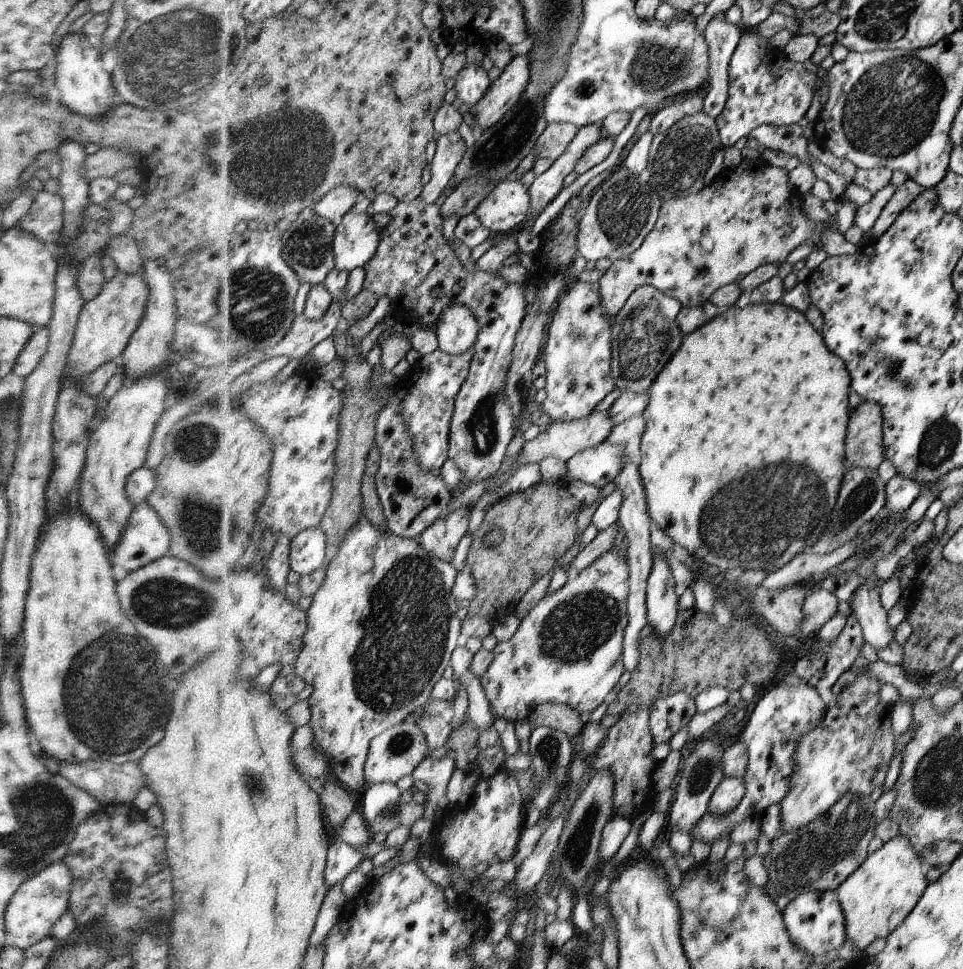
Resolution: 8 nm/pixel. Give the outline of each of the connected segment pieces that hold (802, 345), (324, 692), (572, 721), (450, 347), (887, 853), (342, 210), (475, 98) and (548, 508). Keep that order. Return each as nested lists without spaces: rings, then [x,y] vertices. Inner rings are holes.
[[[748,303],[748,306],[744,308],[731,306],[730,308],[723,309],[714,318],[710,319],[708,324],[704,324],[700,330],[696,329],[696,332],[683,335],[682,346],[678,348],[678,352],[672,355],[672,358],[667,362],[667,366],[657,374],[657,377],[652,380],[651,387],[648,390],[649,401],[646,408],[643,410],[643,417],[646,421],[646,427],[643,432],[641,440],[641,464],[639,465],[639,475],[641,476],[641,483],[645,488],[645,494],[647,498],[647,509],[651,520],[656,522],[657,526],[663,530],[663,532],[672,538],[674,543],[680,544],[688,550],[690,556],[696,559],[704,560],[706,564],[710,566],[718,566],[721,572],[726,570],[732,570],[732,568],[743,568],[744,570],[750,569],[766,569],[768,572],[776,571],[774,567],[774,560],[780,558],[788,542],[786,540],[806,540],[808,549],[824,532],[826,525],[830,520],[830,513],[834,508],[837,501],[838,491],[840,490],[842,479],[847,472],[845,466],[846,458],[846,438],[847,438],[847,426],[848,426],[848,388],[850,388],[851,373],[847,370],[847,365],[835,352],[833,352],[827,344],[824,344],[825,340],[822,340],[823,334],[818,334],[812,324],[806,320],[806,316],[802,314],[802,311],[788,308],[788,305],[778,303]]]
[[[365,516],[347,534],[339,552],[331,555],[325,571],[327,579],[323,587],[314,596],[313,603],[308,610],[309,627],[305,636],[305,647],[295,665],[294,672],[314,688],[308,702],[313,712],[310,726],[315,734],[316,746],[324,751],[329,758],[332,758],[332,772],[337,780],[350,792],[352,790],[356,792],[356,790],[362,790],[366,786],[366,782],[369,781],[366,776],[366,765],[371,753],[372,741],[388,729],[411,719],[416,712],[424,710],[425,706],[432,702],[432,692],[434,692],[436,684],[442,680],[448,666],[453,664],[453,654],[459,647],[458,642],[460,642],[460,636],[462,636],[462,620],[458,619],[460,604],[458,604],[459,600],[453,593],[460,572],[451,562],[443,561],[429,553],[423,543],[418,544],[414,539],[396,535],[390,528],[384,534],[372,522],[369,522]]]
[[[551,702],[537,704],[531,710],[528,720],[534,727],[546,725],[563,730],[570,740],[578,738],[584,726],[579,712],[571,706]]]
[[[453,304],[437,324],[441,348],[453,355],[467,353],[481,335],[479,321],[463,304]]]
[[[898,835],[874,851],[836,890],[846,916],[847,939],[860,951],[867,951],[879,938],[886,940],[910,916],[926,888],[927,868],[908,837]]]
[[[340,185],[331,190],[317,205],[316,212],[330,219],[337,226],[342,224],[344,217],[358,204],[361,192],[350,185]]]
[[[475,63],[468,64],[456,76],[456,85],[458,100],[462,100],[465,104],[469,104],[472,108],[480,99],[483,98],[484,93],[491,86],[490,78],[487,71],[482,65]]]
[[[540,480],[526,490],[500,497],[487,510],[478,530],[473,532],[471,546],[469,546],[468,572],[475,580],[477,593],[470,601],[471,605],[467,610],[468,616],[476,615],[476,618],[488,618],[494,624],[502,622],[508,615],[515,615],[516,610],[520,610],[520,602],[524,602],[524,598],[528,598],[528,589],[535,582],[540,582],[540,578],[544,578],[544,574],[550,572],[554,564],[557,564],[558,558],[564,556],[564,553],[576,542],[576,538],[578,538],[576,516],[582,506],[582,503],[570,494],[566,482],[557,484]],[[493,528],[501,528],[504,531],[504,538],[497,547],[489,549],[482,544],[482,538]]]

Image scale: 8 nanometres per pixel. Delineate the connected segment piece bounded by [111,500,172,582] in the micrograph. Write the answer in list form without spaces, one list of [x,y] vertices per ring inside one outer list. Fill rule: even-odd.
[[[147,500],[137,504],[132,511],[130,522],[127,524],[127,529],[124,531],[118,546],[112,551],[111,562],[116,582],[126,578],[132,571],[166,555],[171,547],[171,540],[169,530],[161,521],[160,515],[154,510],[154,507]]]

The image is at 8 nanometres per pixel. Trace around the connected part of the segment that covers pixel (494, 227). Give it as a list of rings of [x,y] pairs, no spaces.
[[[513,176],[498,183],[477,206],[474,214],[490,233],[510,232],[526,218],[530,203],[528,188],[524,188],[520,178]]]

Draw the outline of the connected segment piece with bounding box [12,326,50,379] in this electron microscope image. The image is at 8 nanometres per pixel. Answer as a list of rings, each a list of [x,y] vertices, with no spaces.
[[[48,327],[36,328],[30,340],[24,345],[16,359],[13,370],[18,376],[25,379],[36,370],[42,357],[46,354],[49,345],[50,331]]]

